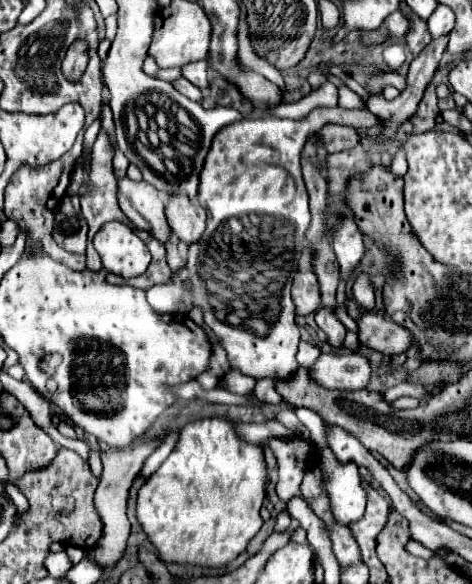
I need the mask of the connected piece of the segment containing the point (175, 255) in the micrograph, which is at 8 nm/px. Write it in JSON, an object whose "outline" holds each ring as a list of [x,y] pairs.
{"outline":[[[171,234],[169,246],[165,246],[165,248],[167,248],[167,262],[169,262],[169,268],[173,272],[177,272],[185,266],[185,256],[179,250],[179,238],[175,234]]]}

